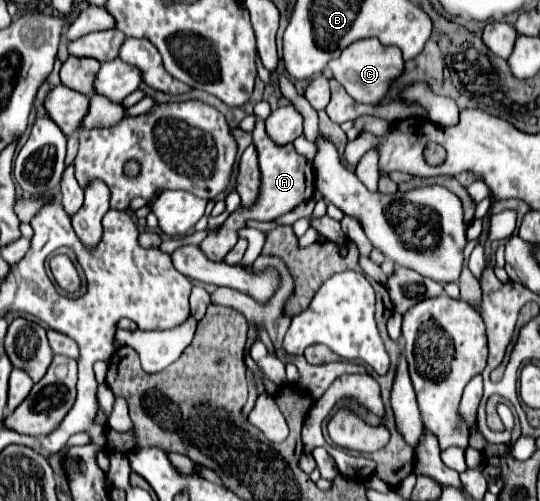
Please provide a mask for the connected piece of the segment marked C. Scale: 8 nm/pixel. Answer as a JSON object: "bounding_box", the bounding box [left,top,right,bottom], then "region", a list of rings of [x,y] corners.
{"bounding_box":[329,38,405,104],"region":[[[365,38],[349,44],[339,58],[329,62],[329,70],[333,78],[347,90],[347,94],[361,104],[381,104],[381,100],[389,94],[391,84],[403,74],[405,60],[397,46],[381,46],[377,38]]]}

